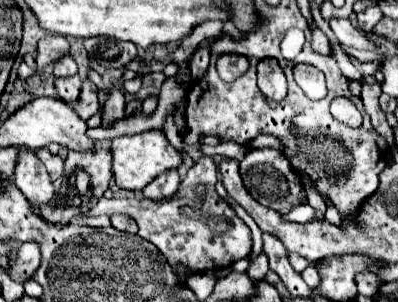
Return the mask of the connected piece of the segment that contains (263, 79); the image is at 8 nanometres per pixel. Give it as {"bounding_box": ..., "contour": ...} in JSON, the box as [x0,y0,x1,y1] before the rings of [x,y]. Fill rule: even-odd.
{"bounding_box":[257,59,287,101],"contour":[[[263,59],[257,65],[257,75],[259,75],[259,89],[265,97],[273,99],[273,101],[281,101],[287,95],[287,81],[285,81],[285,73],[279,67],[277,61],[271,59]]]}

